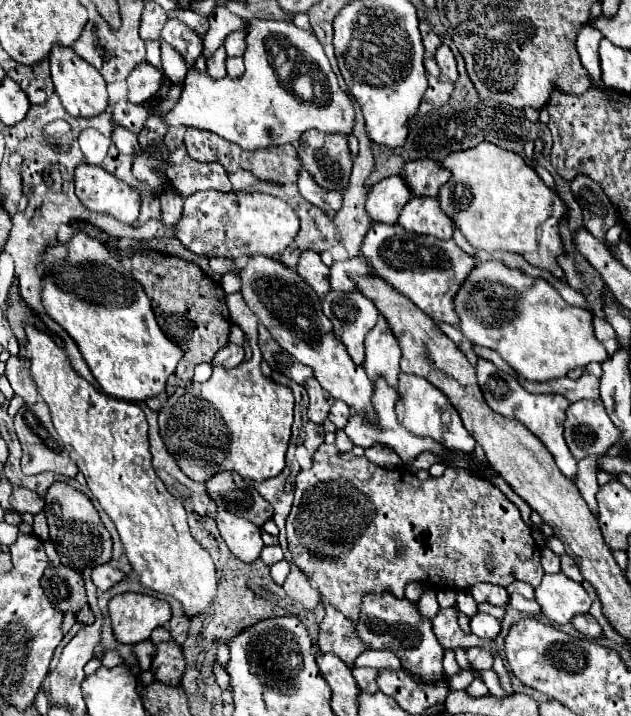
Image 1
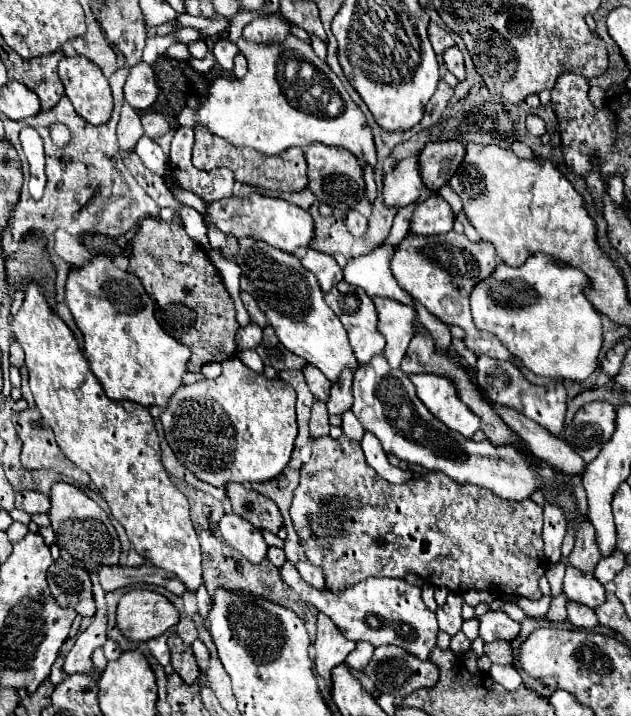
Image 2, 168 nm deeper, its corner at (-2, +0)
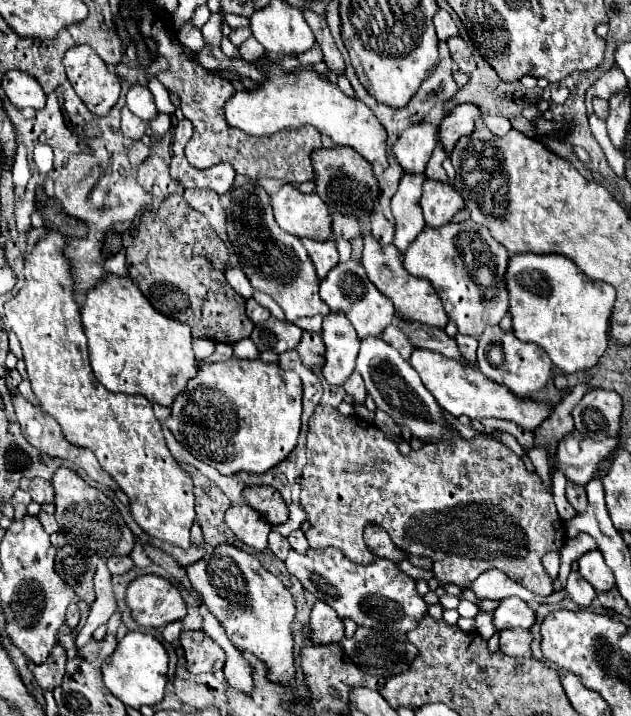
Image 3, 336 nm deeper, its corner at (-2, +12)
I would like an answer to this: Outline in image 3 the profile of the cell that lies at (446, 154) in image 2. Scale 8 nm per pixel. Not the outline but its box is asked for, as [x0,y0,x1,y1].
[439,104,481,152]

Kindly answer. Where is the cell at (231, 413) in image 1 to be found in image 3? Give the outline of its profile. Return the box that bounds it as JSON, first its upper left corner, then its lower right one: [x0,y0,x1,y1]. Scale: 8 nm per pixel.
[167,358,301,474]

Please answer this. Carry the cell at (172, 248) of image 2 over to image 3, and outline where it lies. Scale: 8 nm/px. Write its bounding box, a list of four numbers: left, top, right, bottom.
[125,194,255,344]

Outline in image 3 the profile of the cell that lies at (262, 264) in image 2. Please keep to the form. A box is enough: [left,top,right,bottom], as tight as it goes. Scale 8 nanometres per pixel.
[227,182,331,334]

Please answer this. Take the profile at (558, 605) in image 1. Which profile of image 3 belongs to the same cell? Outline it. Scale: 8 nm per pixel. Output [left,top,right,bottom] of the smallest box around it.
[579,550,615,592]

